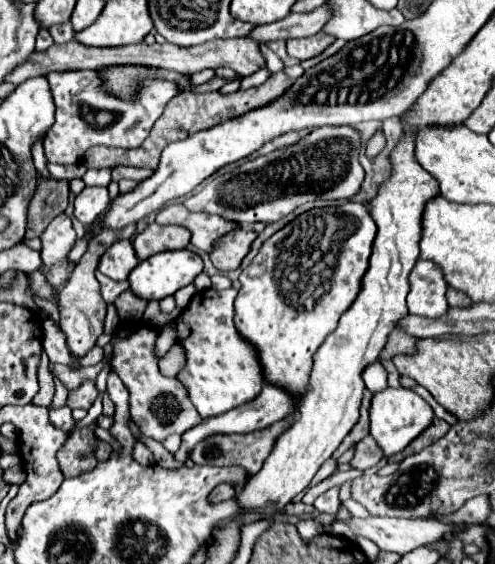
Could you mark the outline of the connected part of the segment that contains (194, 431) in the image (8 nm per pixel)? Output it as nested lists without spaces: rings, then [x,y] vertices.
[[[265,384],[263,390],[261,390],[261,394],[257,394],[257,398],[253,398],[253,402],[247,402],[245,406],[237,406],[237,408],[233,408],[233,410],[229,410],[229,412],[217,416],[217,418],[205,418],[205,420],[201,420],[197,426],[193,426],[191,430],[187,430],[187,432],[181,436],[183,442],[181,442],[181,448],[175,452],[175,458],[177,458],[179,462],[185,462],[187,456],[189,456],[189,452],[195,448],[195,444],[199,444],[201,440],[205,440],[205,438],[209,438],[209,436],[215,436],[215,434],[247,434],[247,432],[255,432],[255,430],[267,428],[267,426],[271,426],[273,422],[287,418],[289,412],[291,412],[297,404],[299,404],[299,402],[297,402],[291,394],[287,394],[285,390],[281,390],[281,388],[277,388],[277,386],[271,386],[271,384]]]

